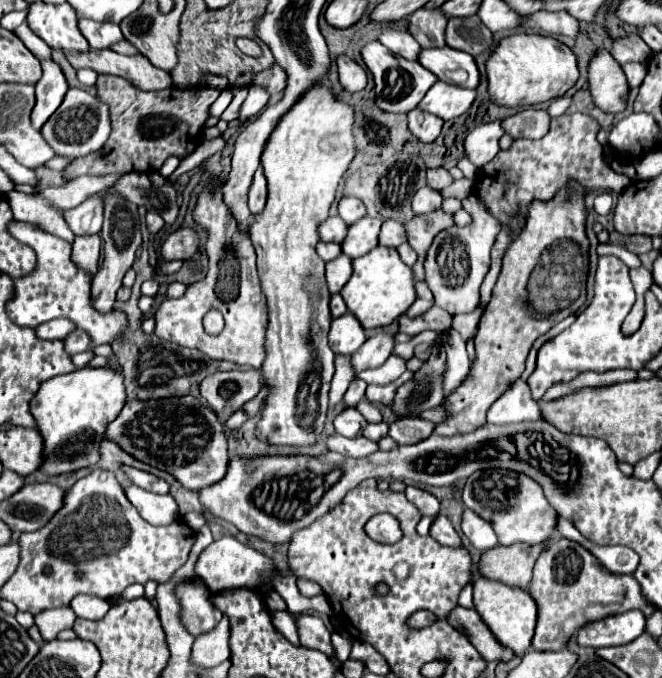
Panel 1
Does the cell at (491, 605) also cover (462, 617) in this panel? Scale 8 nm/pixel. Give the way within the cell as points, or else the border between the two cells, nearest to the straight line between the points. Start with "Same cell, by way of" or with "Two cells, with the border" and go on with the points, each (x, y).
Two cells, with the border (474, 609), (480, 615), (488, 630), (492, 631), (494, 638), (500, 643), (500, 646), (511, 650), (515, 657)

